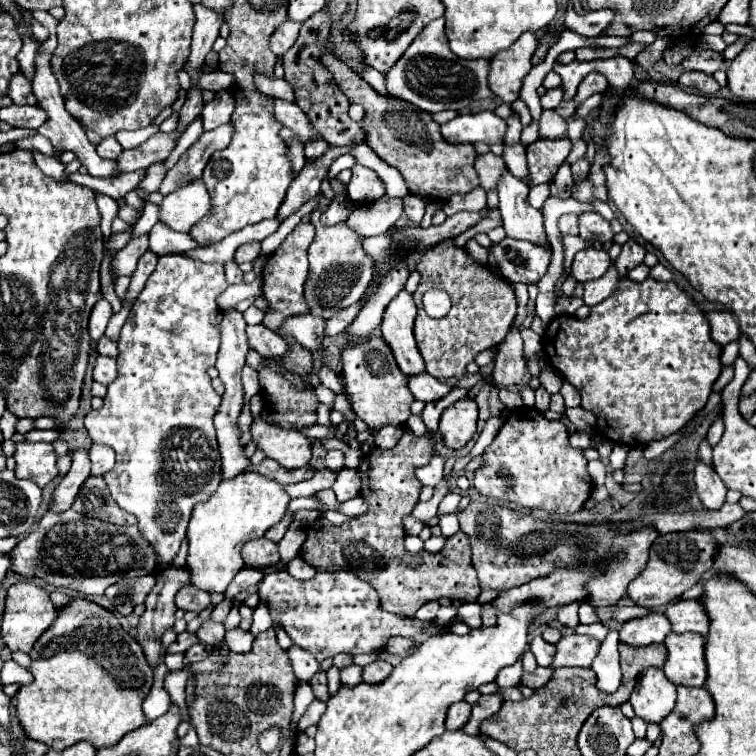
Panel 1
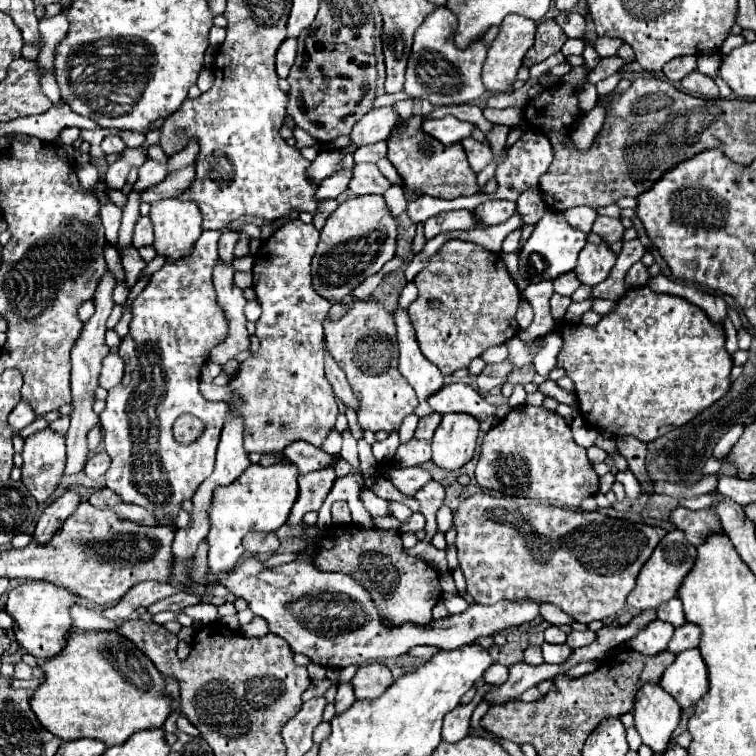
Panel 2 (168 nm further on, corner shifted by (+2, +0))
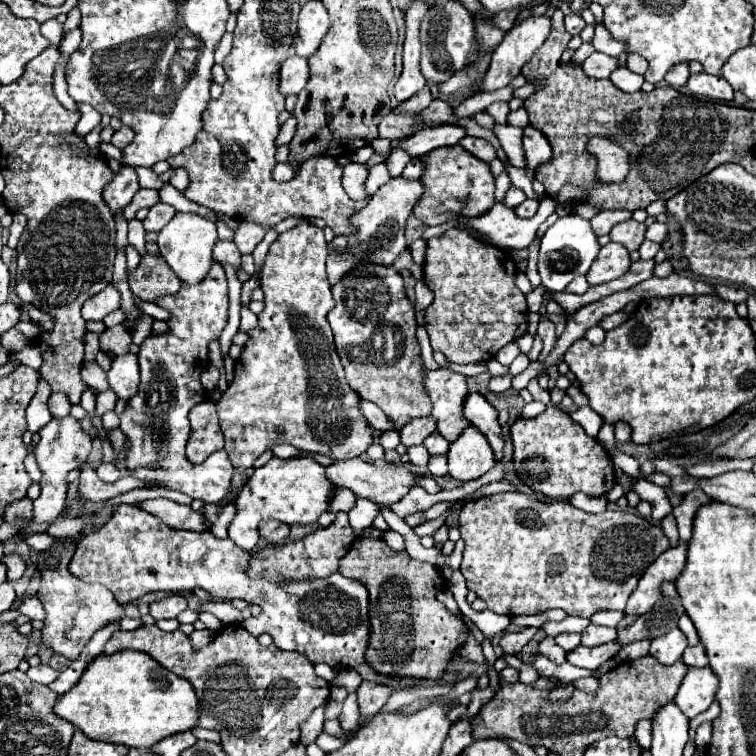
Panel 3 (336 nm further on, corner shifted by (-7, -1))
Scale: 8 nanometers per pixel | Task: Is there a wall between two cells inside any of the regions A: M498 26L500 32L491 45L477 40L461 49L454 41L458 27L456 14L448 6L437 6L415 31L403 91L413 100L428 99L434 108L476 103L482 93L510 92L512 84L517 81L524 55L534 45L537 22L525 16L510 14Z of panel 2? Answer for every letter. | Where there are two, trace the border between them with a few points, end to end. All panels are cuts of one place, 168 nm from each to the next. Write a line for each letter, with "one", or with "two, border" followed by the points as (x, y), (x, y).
A: two, border (489, 46), (480, 69), (481, 82), (487, 92)

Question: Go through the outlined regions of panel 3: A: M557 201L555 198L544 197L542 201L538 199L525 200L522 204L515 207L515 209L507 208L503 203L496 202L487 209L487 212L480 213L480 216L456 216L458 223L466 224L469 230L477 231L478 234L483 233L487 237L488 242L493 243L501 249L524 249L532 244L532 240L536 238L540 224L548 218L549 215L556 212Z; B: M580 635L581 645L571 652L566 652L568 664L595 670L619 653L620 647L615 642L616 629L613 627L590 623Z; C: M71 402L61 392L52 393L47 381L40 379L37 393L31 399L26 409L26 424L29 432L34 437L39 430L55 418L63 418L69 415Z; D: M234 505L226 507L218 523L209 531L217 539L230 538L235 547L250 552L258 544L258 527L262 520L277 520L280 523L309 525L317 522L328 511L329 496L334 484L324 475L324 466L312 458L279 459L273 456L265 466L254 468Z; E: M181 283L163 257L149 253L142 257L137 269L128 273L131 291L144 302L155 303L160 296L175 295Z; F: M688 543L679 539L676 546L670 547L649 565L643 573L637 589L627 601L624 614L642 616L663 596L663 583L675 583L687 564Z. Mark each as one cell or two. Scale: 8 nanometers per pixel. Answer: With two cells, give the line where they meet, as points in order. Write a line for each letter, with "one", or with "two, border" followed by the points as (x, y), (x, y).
A: two, border (540, 201), (535, 214), (528, 218), (520, 217), (514, 212), (514, 209)
B: two, border (614, 641), (607, 641), (593, 647), (581, 645)
C: two, border (51, 392), (47, 400), (47, 409), (54, 416)
D: two, border (234, 504), (234, 515), (227, 524), (228, 537)
E: one
F: one

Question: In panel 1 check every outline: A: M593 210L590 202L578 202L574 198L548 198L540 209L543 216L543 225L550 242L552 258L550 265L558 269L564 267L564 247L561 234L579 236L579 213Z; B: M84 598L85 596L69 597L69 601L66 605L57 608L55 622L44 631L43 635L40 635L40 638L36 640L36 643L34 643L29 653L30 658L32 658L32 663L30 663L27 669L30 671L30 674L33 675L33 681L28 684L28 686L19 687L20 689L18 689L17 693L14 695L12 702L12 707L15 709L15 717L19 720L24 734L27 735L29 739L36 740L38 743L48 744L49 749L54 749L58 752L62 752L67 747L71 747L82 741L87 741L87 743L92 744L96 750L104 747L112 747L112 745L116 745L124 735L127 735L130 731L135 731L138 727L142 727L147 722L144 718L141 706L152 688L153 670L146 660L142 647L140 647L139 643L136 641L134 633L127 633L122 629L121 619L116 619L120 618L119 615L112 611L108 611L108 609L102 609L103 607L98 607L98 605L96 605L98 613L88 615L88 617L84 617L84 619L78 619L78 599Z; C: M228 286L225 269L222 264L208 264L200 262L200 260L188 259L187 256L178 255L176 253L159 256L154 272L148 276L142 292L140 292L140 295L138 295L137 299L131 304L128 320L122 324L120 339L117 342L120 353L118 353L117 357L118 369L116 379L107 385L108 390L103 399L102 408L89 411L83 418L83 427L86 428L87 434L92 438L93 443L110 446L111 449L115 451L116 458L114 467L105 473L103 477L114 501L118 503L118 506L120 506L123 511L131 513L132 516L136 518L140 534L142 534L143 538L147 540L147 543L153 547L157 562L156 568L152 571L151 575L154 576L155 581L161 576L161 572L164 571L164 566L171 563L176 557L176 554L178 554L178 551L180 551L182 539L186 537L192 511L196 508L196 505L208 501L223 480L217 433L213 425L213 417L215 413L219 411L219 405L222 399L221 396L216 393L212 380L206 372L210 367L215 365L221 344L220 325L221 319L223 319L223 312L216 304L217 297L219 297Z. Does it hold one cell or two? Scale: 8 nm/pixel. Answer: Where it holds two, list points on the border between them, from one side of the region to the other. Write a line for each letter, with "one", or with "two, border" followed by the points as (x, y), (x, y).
A: two, border (577, 216), (574, 213), (564, 213), (557, 219), (556, 226), (561, 233)
B: one
C: one

